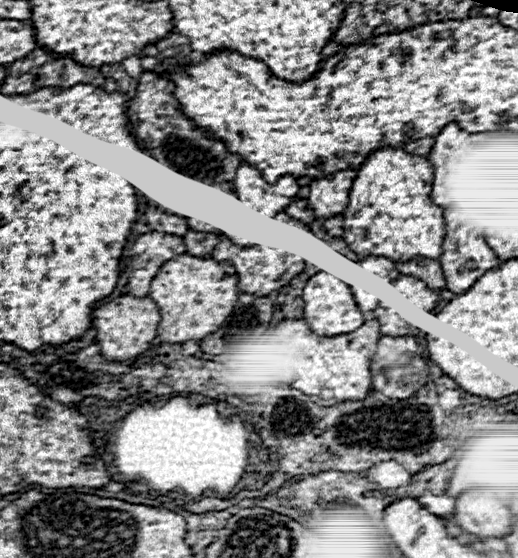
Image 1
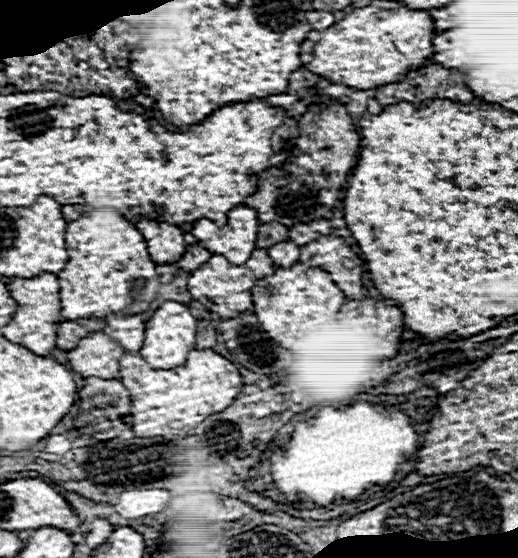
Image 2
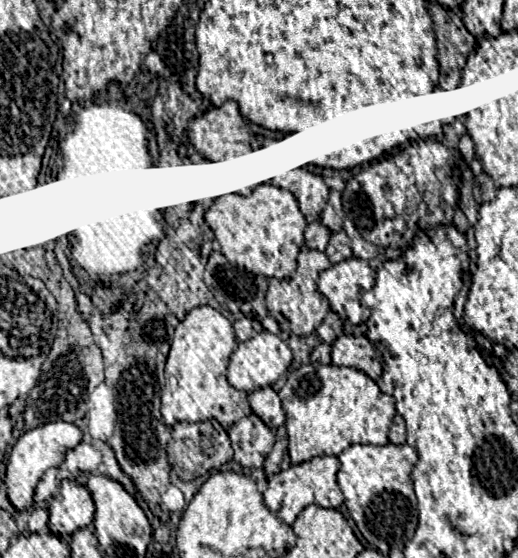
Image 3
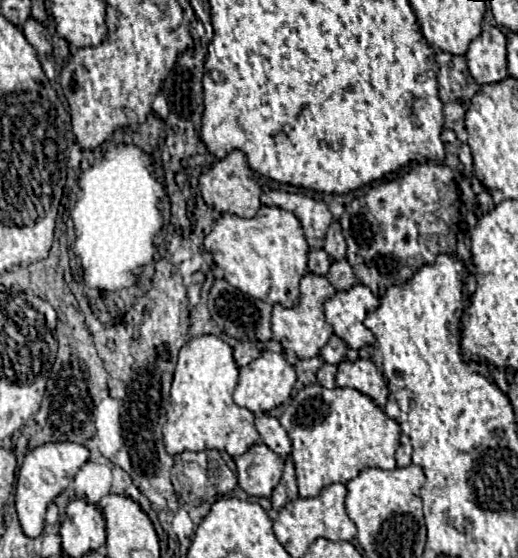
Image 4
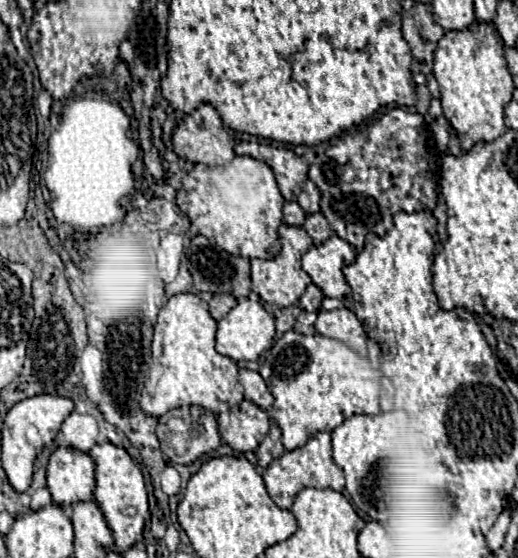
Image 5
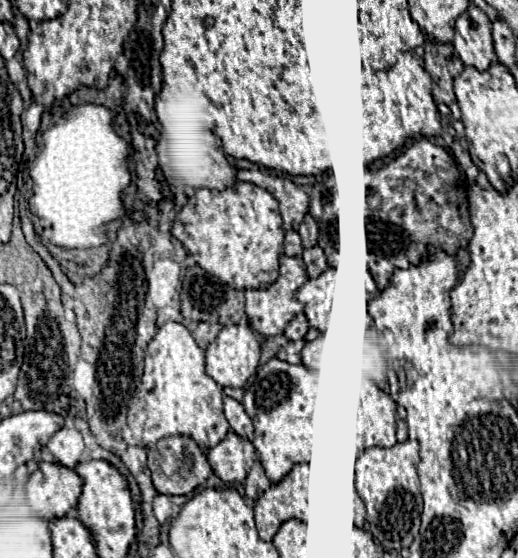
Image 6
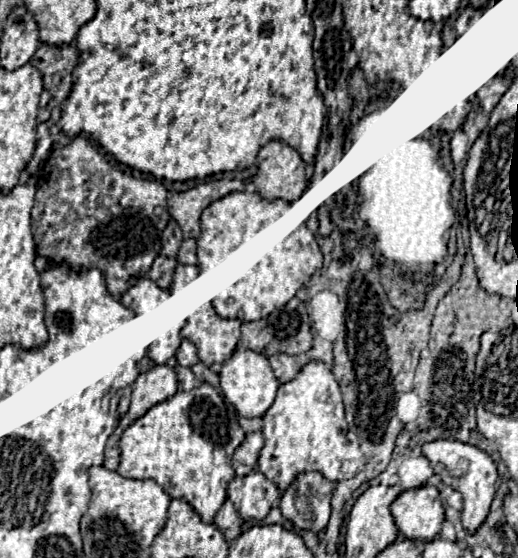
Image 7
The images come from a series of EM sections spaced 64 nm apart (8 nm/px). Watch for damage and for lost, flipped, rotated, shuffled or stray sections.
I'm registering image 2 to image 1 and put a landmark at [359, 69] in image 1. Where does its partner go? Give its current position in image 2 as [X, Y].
[124, 124]

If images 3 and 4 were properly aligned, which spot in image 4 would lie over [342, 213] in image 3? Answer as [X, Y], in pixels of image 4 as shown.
[344, 234]

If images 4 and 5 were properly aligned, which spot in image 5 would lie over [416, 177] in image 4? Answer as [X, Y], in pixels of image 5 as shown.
[386, 119]

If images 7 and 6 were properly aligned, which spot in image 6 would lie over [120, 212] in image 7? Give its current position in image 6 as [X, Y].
[380, 214]

